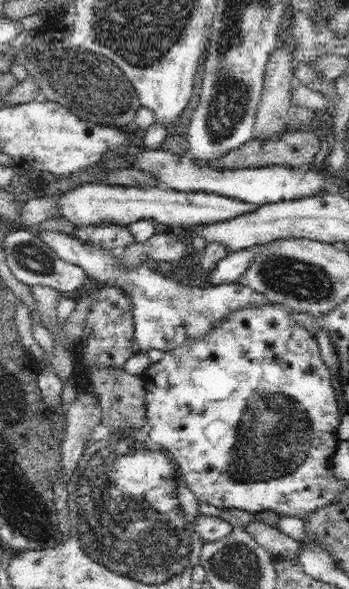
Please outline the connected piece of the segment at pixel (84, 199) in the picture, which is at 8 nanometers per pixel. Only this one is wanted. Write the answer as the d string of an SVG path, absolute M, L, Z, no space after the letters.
M84 183L68 192L58 194L56 214L66 217L80 227L100 222L129 225L137 220L156 220L166 226L175 226L188 230L196 226L209 225L222 221L230 221L234 217L243 216L252 210L248 202L221 194L206 191L177 191L157 186L124 186L103 183Z

